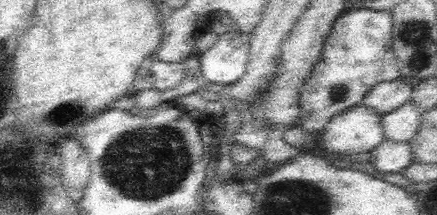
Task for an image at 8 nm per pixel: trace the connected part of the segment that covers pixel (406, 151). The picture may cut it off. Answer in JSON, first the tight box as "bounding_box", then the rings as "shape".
{"bounding_box":[369,139,412,172],"shape":[[[385,139],[369,153],[369,162],[378,172],[402,172],[412,163],[412,147],[407,142]]]}

